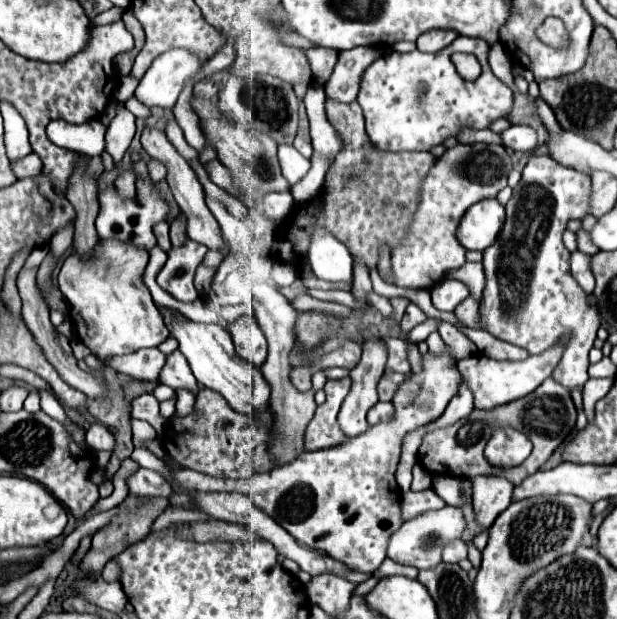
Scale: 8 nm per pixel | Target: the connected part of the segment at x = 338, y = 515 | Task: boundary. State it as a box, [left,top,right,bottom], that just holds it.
[248,349,460,573]

